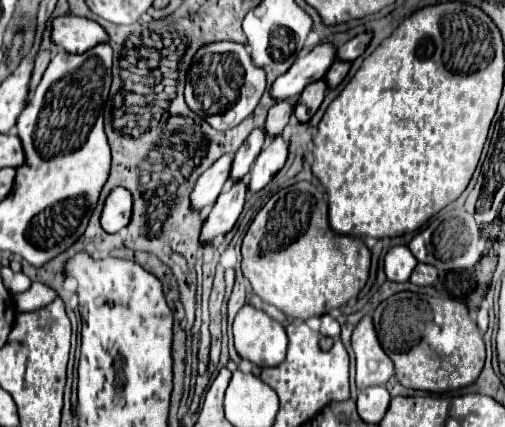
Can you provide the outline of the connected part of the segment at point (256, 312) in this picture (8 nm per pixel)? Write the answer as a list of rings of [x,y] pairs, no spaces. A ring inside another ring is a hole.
[[[243,305],[233,321],[233,337],[239,357],[257,367],[275,367],[285,359],[285,329],[261,309]]]

